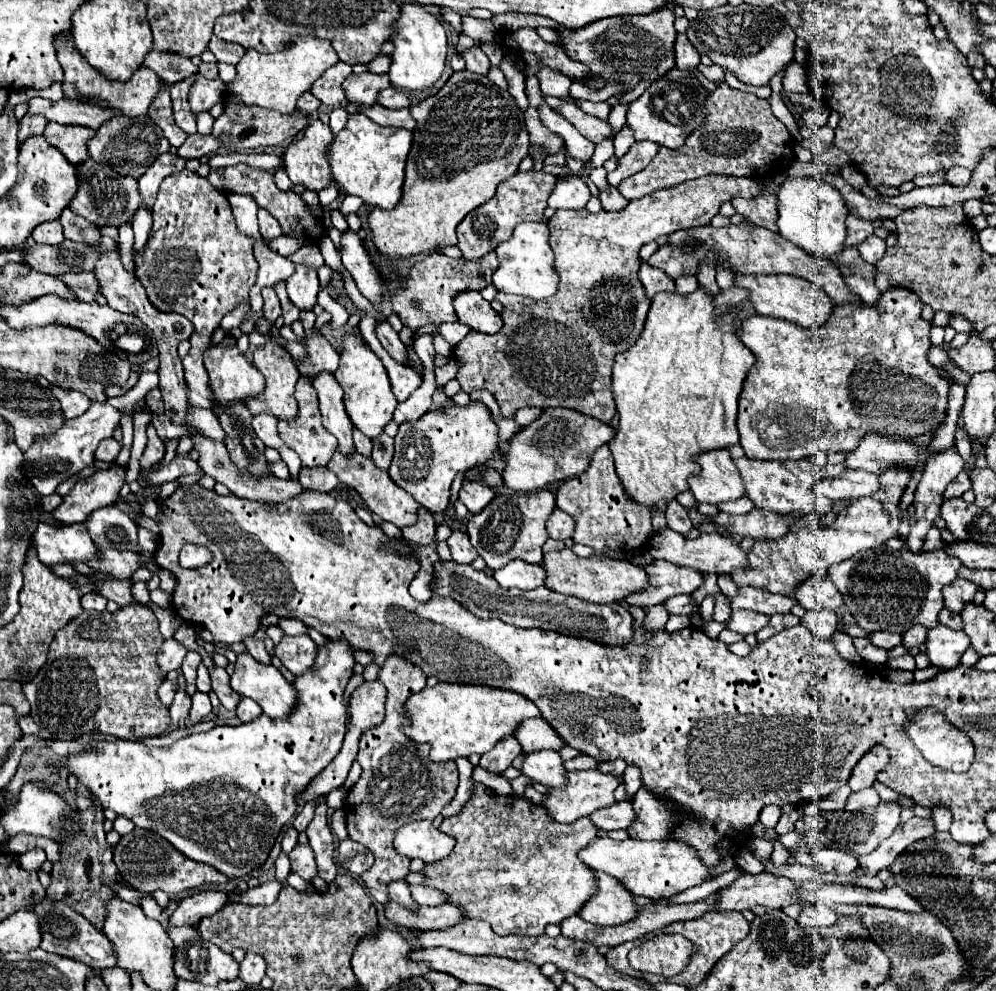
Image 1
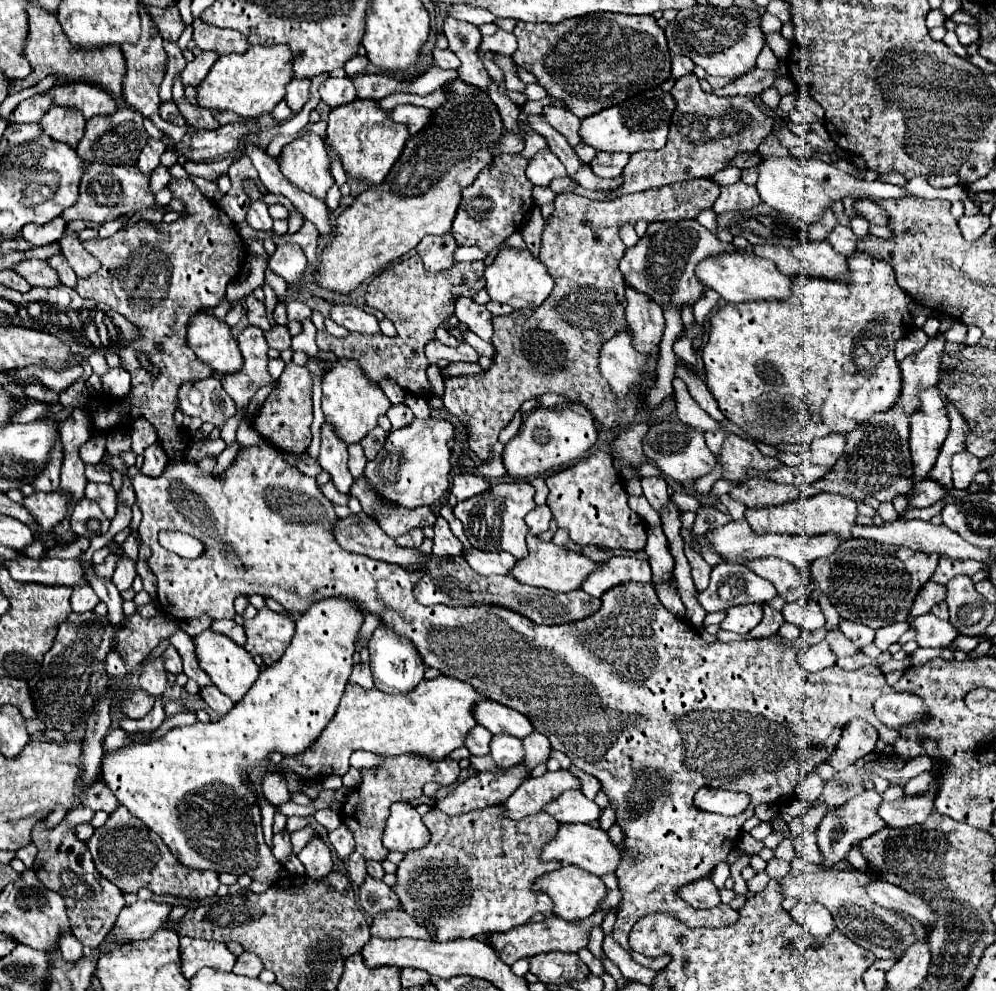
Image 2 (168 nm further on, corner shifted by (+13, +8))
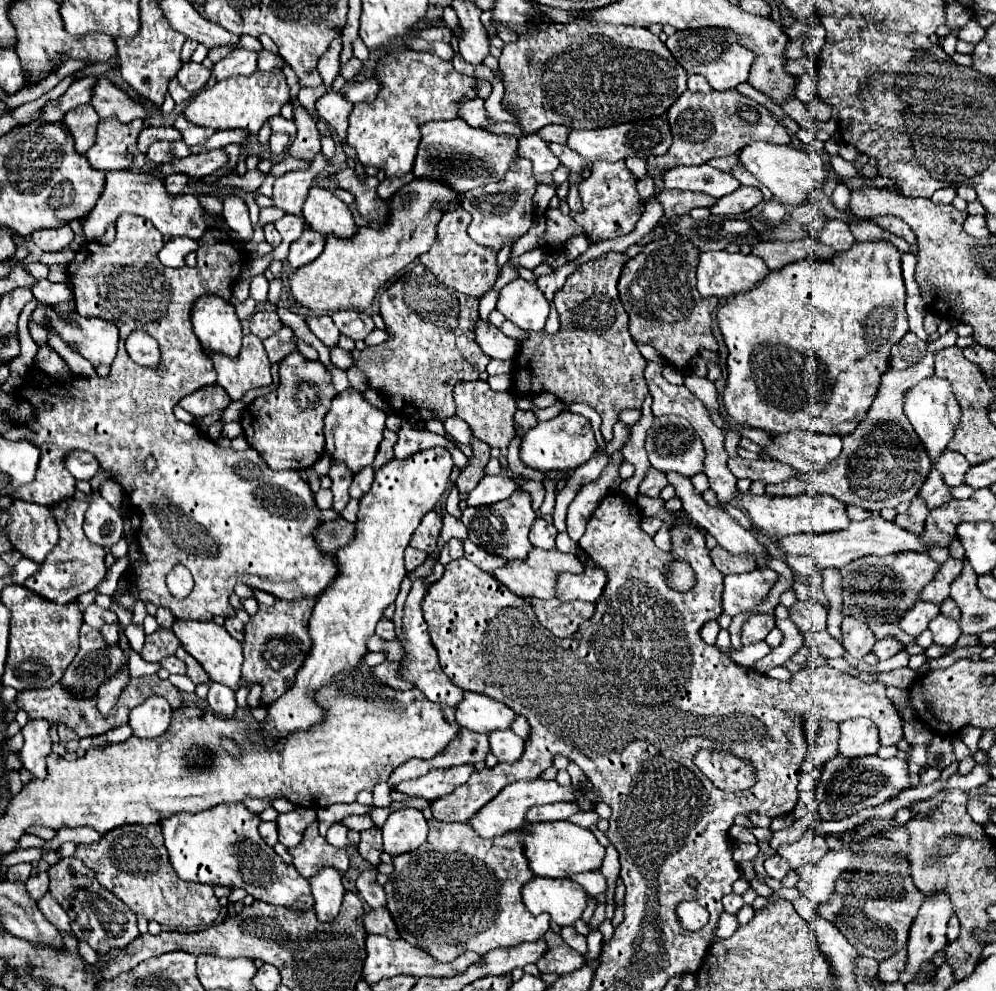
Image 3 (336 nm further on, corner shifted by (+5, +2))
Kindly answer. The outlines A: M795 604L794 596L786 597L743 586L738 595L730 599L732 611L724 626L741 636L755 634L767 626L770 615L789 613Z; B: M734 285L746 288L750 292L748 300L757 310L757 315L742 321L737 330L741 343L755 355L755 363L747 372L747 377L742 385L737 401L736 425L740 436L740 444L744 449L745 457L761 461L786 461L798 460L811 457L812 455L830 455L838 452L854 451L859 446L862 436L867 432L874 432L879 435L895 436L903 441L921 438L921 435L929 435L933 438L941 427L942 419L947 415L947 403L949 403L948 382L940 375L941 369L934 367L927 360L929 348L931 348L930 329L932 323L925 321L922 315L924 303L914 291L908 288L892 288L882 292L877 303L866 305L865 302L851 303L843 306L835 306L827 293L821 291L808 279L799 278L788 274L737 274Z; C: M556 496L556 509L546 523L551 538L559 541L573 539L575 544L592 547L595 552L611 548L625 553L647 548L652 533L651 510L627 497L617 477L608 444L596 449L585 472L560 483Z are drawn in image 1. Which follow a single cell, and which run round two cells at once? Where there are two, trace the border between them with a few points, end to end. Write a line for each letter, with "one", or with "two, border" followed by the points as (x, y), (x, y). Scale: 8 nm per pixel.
A: two, border (732, 610), (744, 608), (769, 616)
B: two, border (836, 306), (824, 323), (810, 329), (774, 316), (757, 314)
C: two, border (556, 508), (564, 510), (573, 517), (575, 526), (571, 535), (572, 538)

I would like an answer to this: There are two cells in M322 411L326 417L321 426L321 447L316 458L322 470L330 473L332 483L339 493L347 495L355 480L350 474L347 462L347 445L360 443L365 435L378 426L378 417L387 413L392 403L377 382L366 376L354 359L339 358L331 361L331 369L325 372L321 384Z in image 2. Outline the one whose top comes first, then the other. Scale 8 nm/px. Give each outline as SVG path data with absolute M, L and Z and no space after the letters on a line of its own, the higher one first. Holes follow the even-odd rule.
M354 359L332 360L331 369L323 375L321 386L321 406L326 417L325 422L346 446L360 443L365 435L378 426L378 417L383 416L392 407L390 399L380 389L379 384L370 380Z
M326 422L321 426L321 438L320 453L316 459L322 470L330 473L337 491L347 495L355 482L347 465L349 458L347 446L339 440L338 435Z

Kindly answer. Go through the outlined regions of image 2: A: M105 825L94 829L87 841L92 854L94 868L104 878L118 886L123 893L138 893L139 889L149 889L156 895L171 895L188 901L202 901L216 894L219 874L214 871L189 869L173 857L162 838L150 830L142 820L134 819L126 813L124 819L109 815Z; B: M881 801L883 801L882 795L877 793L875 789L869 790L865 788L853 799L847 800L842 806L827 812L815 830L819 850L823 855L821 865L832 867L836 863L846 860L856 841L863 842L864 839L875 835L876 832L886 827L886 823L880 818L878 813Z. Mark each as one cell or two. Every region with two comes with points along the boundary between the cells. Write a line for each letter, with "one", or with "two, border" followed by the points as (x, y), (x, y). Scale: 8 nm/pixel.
A: one
B: one

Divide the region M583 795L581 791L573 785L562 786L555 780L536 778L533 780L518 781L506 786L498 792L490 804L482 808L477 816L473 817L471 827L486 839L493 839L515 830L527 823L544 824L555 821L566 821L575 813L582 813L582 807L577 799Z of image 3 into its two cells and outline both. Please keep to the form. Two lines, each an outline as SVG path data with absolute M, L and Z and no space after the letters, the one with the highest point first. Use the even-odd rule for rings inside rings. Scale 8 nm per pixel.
M536 778L518 781L499 791L497 797L494 797L490 804L482 808L481 812L478 812L477 816L473 817L471 827L480 837L493 839L493 837L498 837L505 833L521 830L521 827L527 822L527 814L534 806L577 801L581 795L583 795L582 792L573 787L573 785L564 787L555 780Z
M578 801L556 802L546 805L534 806L527 814L527 823L544 824L555 821L566 821L575 813L582 813Z

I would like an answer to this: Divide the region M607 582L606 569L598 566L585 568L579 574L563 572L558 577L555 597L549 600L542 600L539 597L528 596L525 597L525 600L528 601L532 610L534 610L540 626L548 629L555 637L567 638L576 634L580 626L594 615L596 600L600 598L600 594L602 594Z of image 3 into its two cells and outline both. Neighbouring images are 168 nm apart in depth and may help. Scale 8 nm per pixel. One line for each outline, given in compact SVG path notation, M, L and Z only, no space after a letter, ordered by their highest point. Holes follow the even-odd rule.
M595 566L584 569L579 574L561 573L556 584L556 597L564 601L582 600L596 604L606 587L608 575L606 569Z
M525 597L534 610L540 626L548 629L558 638L567 638L576 634L580 626L591 619L595 612L595 604L588 601L564 601L553 597L542 600L539 597Z

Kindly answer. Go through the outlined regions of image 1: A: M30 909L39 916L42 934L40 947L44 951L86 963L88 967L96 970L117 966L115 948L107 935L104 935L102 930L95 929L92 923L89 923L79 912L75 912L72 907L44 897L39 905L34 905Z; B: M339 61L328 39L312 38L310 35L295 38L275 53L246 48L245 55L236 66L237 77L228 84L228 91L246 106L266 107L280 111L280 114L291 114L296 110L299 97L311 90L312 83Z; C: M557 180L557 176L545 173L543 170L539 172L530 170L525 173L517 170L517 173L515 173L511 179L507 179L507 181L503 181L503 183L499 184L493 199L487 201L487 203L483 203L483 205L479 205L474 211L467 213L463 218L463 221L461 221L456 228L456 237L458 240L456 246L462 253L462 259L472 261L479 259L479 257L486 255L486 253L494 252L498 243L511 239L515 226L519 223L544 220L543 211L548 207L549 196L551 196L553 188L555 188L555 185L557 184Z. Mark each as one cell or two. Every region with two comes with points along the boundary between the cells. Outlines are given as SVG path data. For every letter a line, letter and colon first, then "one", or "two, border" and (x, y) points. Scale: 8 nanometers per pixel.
A: one
B: one
C: one

